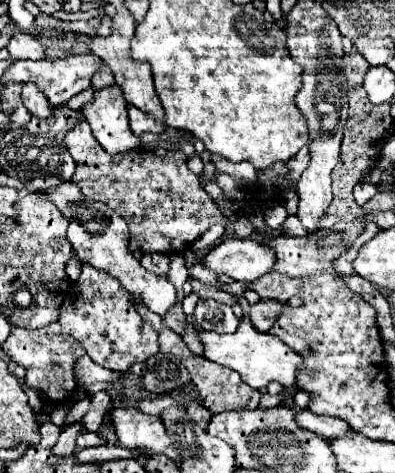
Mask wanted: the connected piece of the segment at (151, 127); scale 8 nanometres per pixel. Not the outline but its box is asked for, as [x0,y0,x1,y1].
[128,105,164,135]

